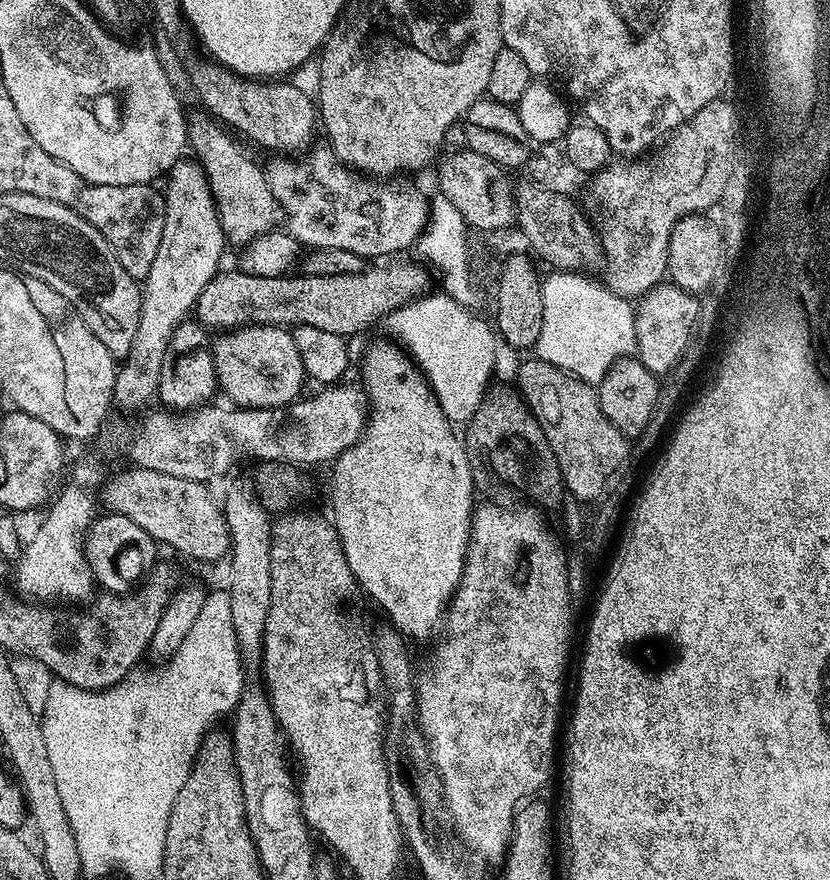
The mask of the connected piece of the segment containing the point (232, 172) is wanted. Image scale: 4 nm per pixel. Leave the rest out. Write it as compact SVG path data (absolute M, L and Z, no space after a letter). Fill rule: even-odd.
M192 111L187 115L187 136L191 152L198 155L197 161L207 174L212 196L216 198L223 223L225 241L232 247L248 247L260 238L252 232L252 168L259 164L255 159L247 157L245 152L228 136L222 127L207 111Z

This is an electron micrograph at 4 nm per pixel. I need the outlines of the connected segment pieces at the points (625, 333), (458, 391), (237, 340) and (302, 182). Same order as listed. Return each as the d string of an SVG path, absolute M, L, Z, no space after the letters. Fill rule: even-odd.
M552 270L543 277L542 334L535 355L581 382L598 386L619 360L636 350L636 308L633 301L614 294L599 279L578 272Z
M432 292L392 312L386 321L392 338L412 357L453 424L468 423L480 409L496 364L497 335L489 321L470 311L447 293Z
M264 324L221 336L224 337L214 344L218 388L221 393L225 392L233 400L233 405L241 408L287 409L289 404L295 404L301 399L303 392L300 391L303 390L304 384L306 385L302 354L298 354L298 346L287 327Z
M317 147L311 155L304 158L309 160L304 160L301 164L295 164L297 161L292 158L276 158L272 165L267 165L268 185L272 187L272 193L280 203L287 235L295 238L305 249L348 250L350 254L365 258L392 256L395 252L406 251L407 248L409 251L428 227L429 197L424 197L418 189L411 188L408 184L396 184L400 182L389 183L392 184L389 188L379 188L376 185L379 183L357 174L351 168L345 168L333 154L331 147L323 147Z

